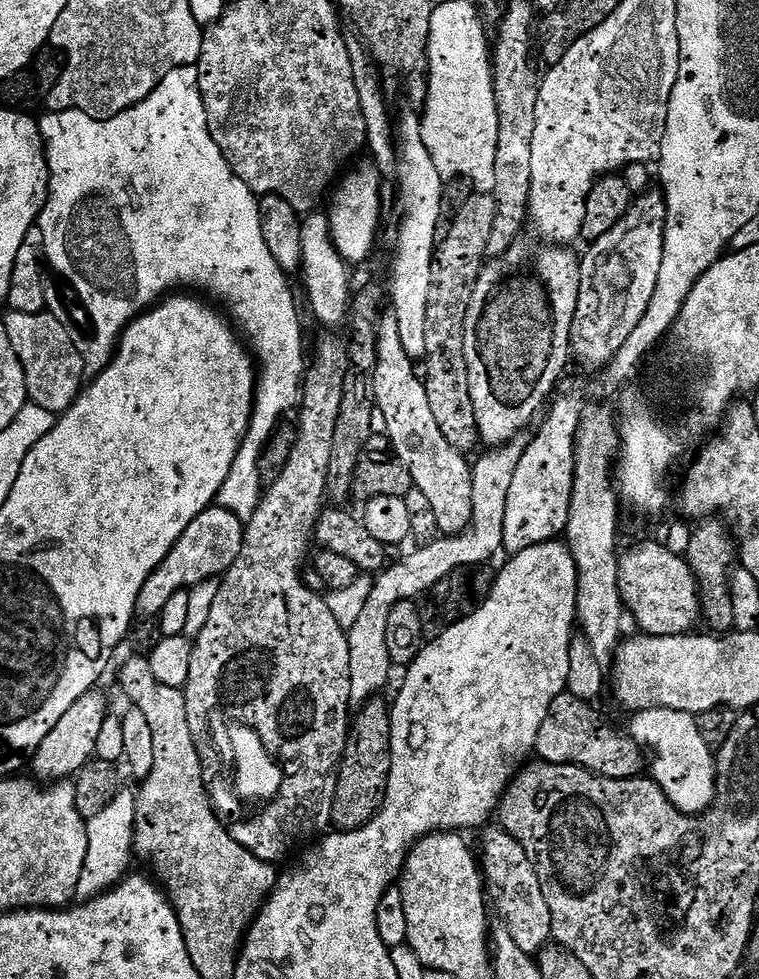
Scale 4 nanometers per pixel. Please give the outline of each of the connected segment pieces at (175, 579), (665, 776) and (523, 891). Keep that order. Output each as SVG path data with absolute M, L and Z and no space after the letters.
M213 506L198 514L198 518L194 518L194 522L186 526L182 538L178 538L178 542L170 550L170 554L166 554L166 558L154 570L154 574L146 578L146 586L142 586L138 594L137 613L141 617L159 617L166 602L178 591L189 590L204 580L223 577L228 568L234 566L238 554L242 554L245 527L245 521L219 506Z
M647 708L631 717L632 730L630 736L640 745L641 749L652 751L651 779L663 792L664 797L678 809L689 814L703 814L712 807L716 799L716 762L713 749L704 741L696 725L696 716L690 712L679 712L669 708Z
M488 826L483 832L484 841L481 842L479 851L482 853L482 879L487 895L491 903L492 900L496 903L496 908L500 911L499 919L510 930L510 938L514 938L514 942L518 942L522 950L530 954L539 953L553 939L552 915L550 906L546 906L546 898L542 894L540 879L532 859L505 828Z

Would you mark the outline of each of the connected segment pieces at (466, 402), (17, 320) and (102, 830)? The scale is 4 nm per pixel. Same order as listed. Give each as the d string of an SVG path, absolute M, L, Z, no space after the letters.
M472 194L465 204L458 207L458 218L450 226L450 234L439 241L432 261L430 274L430 298L426 306L426 354L428 376L423 377L426 394L430 398L430 410L442 434L454 450L471 454L481 443L480 428L476 425L474 402L470 398L468 367L464 353L464 323L466 310L470 310L470 298L476 289L481 272L486 267L490 230L494 227L496 203L491 194Z
M51 310L34 314L11 311L8 316L4 323L12 348L23 364L29 399L55 416L63 414L76 402L84 386L82 378L86 374L80 351L72 340L67 323L62 322Z
M123 787L124 796L120 793L113 798L113 801L96 816L87 821L88 826L88 852L86 862L83 864L82 878L79 879L79 886L76 888L77 899L82 902L95 900L98 896L104 895L109 888L116 887L124 877L131 871L132 856L135 849L135 827L136 827L136 798L137 793L131 787Z

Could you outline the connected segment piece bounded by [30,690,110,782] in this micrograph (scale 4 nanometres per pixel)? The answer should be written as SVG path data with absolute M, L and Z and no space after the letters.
M93 690L82 694L66 714L58 721L58 726L46 734L42 746L38 746L30 760L30 768L37 772L37 777L45 776L45 781L58 782L63 778L72 778L77 775L96 756L98 734L102 730L102 722L110 715L108 700L100 693Z

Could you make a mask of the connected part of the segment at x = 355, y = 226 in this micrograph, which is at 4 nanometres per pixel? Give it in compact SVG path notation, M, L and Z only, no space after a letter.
M367 163L361 168L354 169L348 177L345 175L335 185L336 197L332 200L332 212L330 211L332 241L336 252L341 260L352 266L362 263L371 254L372 247L378 244L378 233L382 228L382 211L380 212L380 183L382 180L375 163Z

